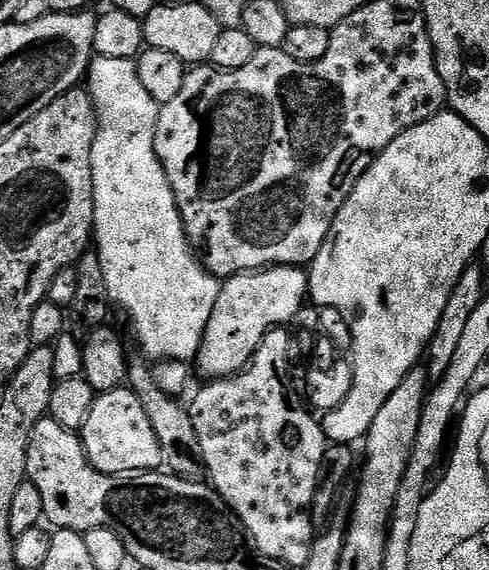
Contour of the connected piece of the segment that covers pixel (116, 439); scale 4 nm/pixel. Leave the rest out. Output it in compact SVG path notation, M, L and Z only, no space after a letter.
M128 387L100 393L79 435L90 464L103 474L123 476L162 467L159 438L155 438L155 430L151 430L151 422L147 422L147 410L143 410L139 398Z

